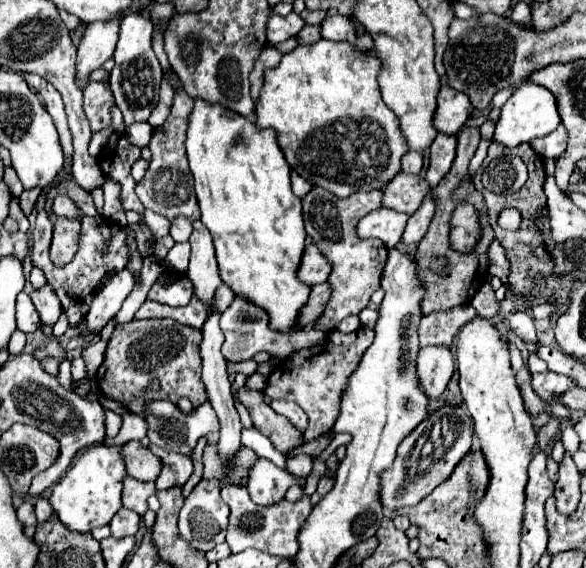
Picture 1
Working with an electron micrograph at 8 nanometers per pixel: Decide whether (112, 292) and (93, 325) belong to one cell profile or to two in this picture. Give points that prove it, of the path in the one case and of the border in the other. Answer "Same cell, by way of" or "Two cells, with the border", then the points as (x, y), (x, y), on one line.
Same cell, by way of (92, 317)

